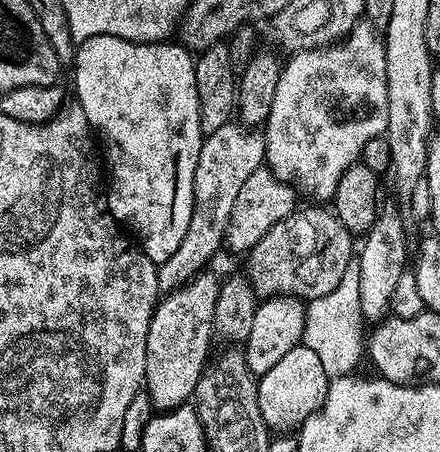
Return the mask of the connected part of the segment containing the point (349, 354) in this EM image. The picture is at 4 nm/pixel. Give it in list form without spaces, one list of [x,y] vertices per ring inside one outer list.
[[[346,275],[336,291],[316,297],[308,302],[307,308],[309,310],[305,313],[305,325],[303,321],[299,333],[300,340],[311,351],[315,351],[315,355],[319,355],[319,363],[323,363],[323,371],[327,371],[330,379],[350,376],[367,349],[367,322],[359,307],[356,276]]]

